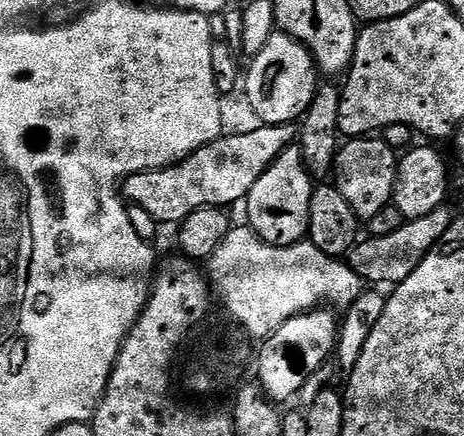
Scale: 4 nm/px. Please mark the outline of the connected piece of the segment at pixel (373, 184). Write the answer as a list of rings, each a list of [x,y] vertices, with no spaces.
[[[381,136],[350,138],[338,149],[335,185],[339,192],[343,192],[343,200],[351,204],[358,219],[368,220],[375,216],[375,212],[380,212],[384,206],[392,203],[398,161],[398,151],[386,144],[384,137]]]

